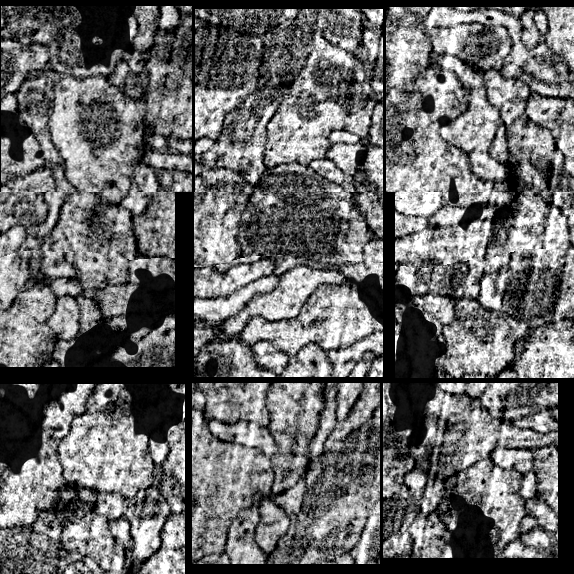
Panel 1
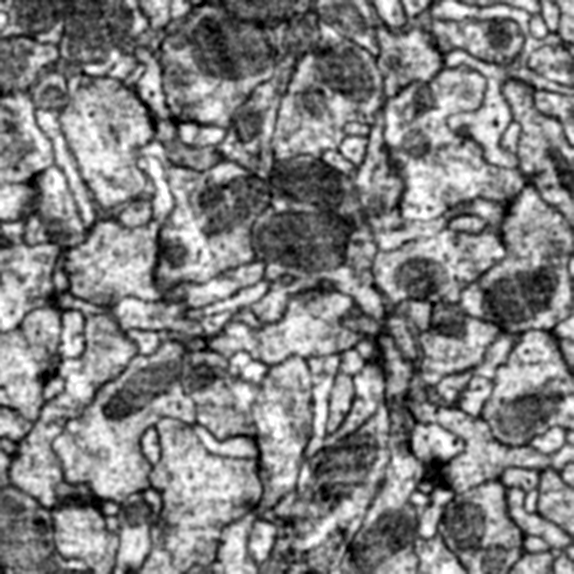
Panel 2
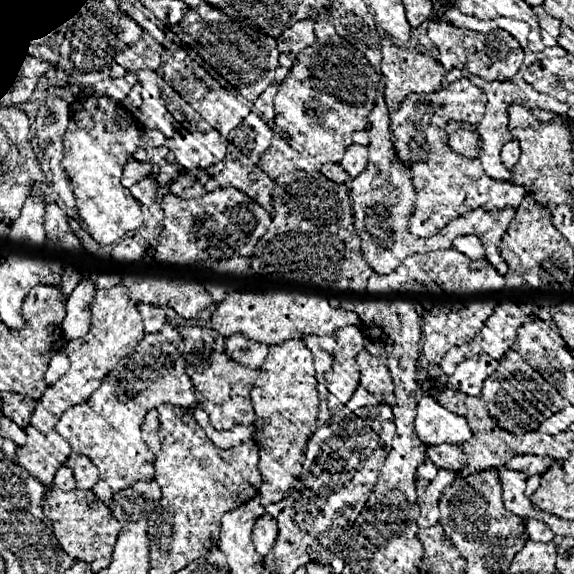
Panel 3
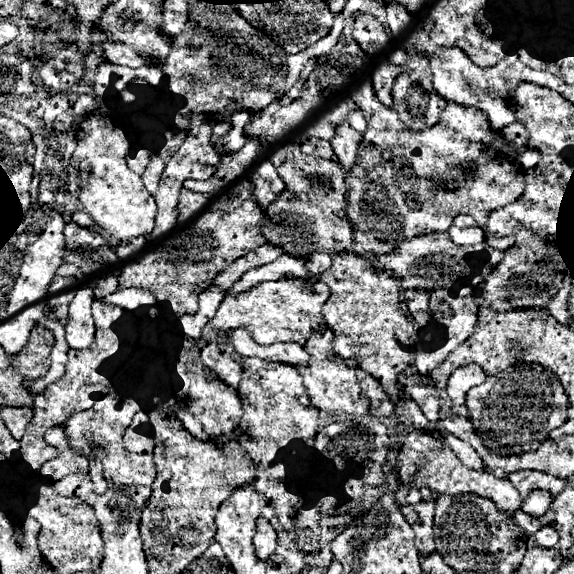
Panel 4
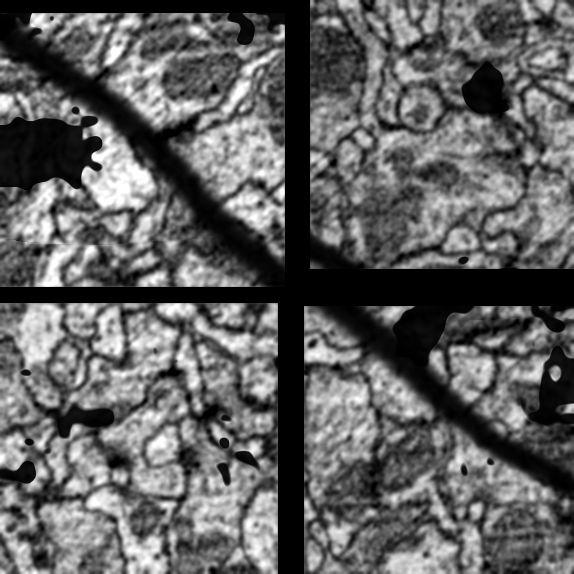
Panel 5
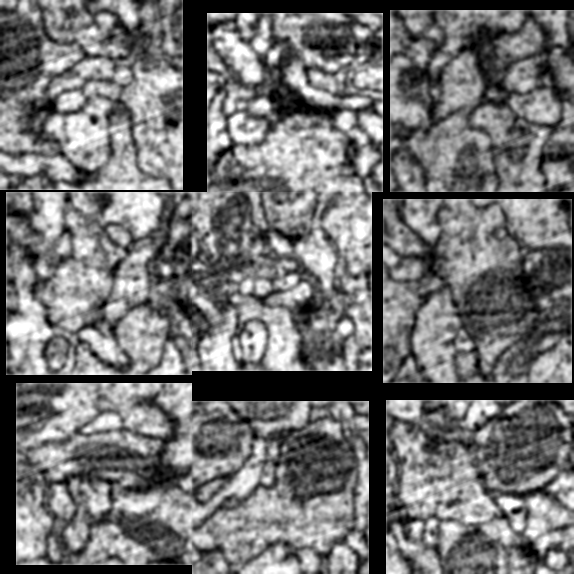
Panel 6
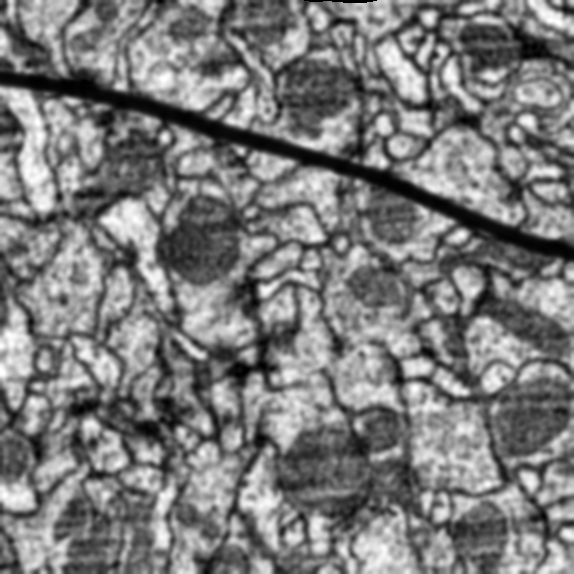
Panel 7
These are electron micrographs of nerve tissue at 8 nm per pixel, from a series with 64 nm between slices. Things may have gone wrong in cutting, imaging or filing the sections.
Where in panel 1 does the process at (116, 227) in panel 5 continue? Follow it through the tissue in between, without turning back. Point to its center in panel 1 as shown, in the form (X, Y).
(112, 192)

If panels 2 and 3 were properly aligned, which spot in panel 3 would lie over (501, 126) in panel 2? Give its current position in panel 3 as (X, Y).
(499, 141)

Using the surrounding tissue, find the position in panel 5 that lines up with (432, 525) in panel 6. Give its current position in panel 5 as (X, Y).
(475, 510)

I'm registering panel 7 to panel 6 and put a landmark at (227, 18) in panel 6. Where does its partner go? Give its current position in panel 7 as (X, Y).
(387, 27)

